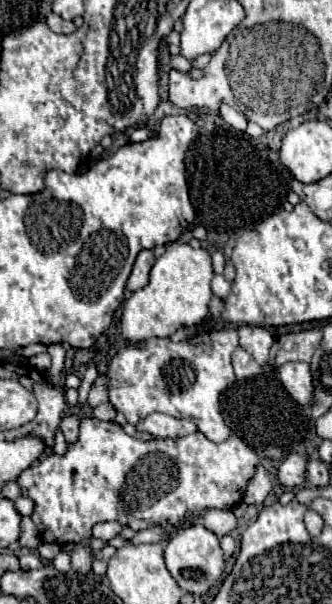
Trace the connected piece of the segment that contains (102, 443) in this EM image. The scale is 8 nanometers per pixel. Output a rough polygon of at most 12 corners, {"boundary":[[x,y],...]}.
{"boundary":[[84,418],[18,478],[44,542],[98,522],[234,508],[258,466],[238,436],[128,436]]}

